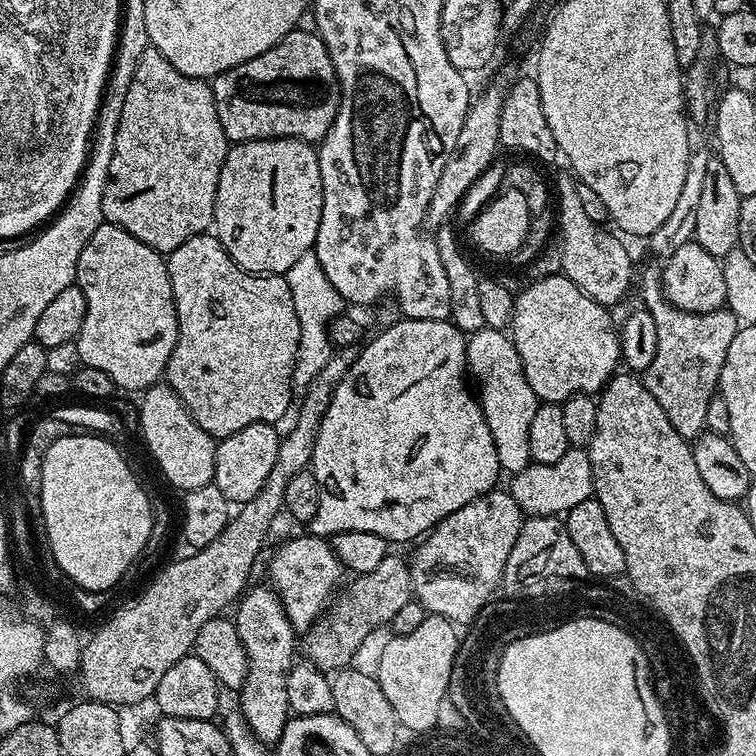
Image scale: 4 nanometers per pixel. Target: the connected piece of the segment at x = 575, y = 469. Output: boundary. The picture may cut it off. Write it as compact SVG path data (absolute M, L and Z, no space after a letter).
M569 446L562 458L553 464L531 463L526 470L515 473L511 480L512 497L525 517L559 517L578 506L578 502L586 502L594 496L594 470L590 466L587 451L580 446Z

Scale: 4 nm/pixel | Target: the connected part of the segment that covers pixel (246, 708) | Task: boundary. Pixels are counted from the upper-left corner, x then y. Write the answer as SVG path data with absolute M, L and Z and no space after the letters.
M268 586L249 587L235 605L235 612L234 623L238 638L242 638L242 650L246 650L248 659L246 682L238 689L238 711L244 715L244 721L256 739L266 745L275 746L282 738L282 730L290 719L286 678L290 678L290 670L298 656L298 633L293 628L279 596Z

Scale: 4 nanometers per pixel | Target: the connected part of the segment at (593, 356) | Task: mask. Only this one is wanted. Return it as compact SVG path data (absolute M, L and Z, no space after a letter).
M563 274L544 276L515 293L510 335L537 400L563 405L571 396L596 394L621 367L620 333L613 313L582 294Z

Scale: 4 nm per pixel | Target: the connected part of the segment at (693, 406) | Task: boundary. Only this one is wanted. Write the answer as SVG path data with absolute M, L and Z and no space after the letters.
M659 265L646 267L641 278L639 275L638 288L639 284L642 306L653 315L657 326L654 362L650 362L650 366L642 373L642 379L650 394L654 394L658 406L666 410L670 426L674 426L678 434L691 442L705 431L706 409L710 407L710 398L718 395L726 350L730 350L730 342L734 342L738 321L729 310L706 314L678 312L665 298L663 271Z

